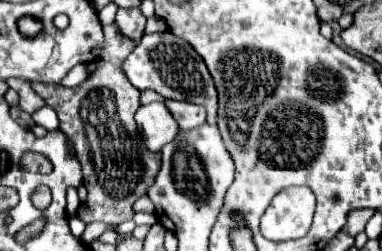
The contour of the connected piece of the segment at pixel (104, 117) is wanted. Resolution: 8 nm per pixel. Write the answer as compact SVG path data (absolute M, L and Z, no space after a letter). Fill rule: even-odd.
M105 25L103 33L105 33L105 43L103 43L103 55L97 61L99 69L89 79L85 79L81 85L67 89L57 83L31 83L31 87L41 99L45 99L45 103L49 107L55 109L55 113L59 115L59 121L61 121L59 129L75 143L77 157L83 167L83 185L87 187L87 193L89 193L85 205L81 205L77 209L79 219L83 219L85 223L105 221L109 225L115 225L115 223L123 223L133 217L133 203L143 193L147 193L147 189L155 183L155 177L161 169L161 153L147 151L147 147L137 131L135 119L133 119L135 111L139 109L139 89L135 89L129 81L125 81L125 75L119 69L123 59L133 51L135 43L131 39L125 39L125 35L121 35L117 25Z

